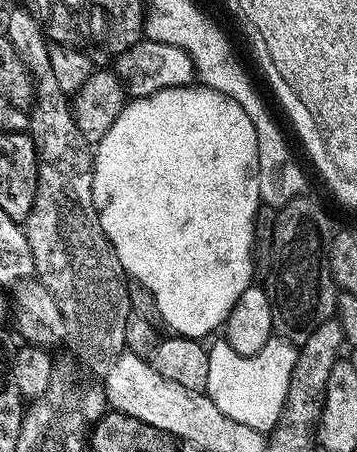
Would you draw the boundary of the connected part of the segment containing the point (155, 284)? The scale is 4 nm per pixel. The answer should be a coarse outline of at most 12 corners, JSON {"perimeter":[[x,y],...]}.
{"perimeter":[[213,88],[125,103],[92,201],[165,325],[254,284],[258,142]]}

